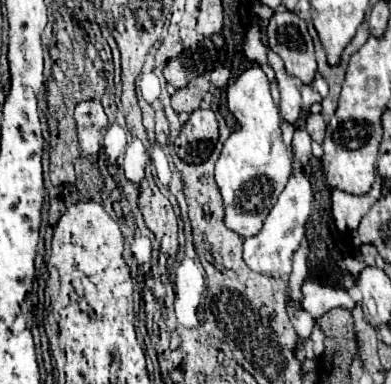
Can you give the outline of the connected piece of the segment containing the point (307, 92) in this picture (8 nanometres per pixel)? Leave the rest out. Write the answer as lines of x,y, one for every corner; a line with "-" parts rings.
303,85
301,87
301,96
302,96
302,108
303,110
308,110
311,105
315,102
321,102
322,97
319,93
315,92
310,86

